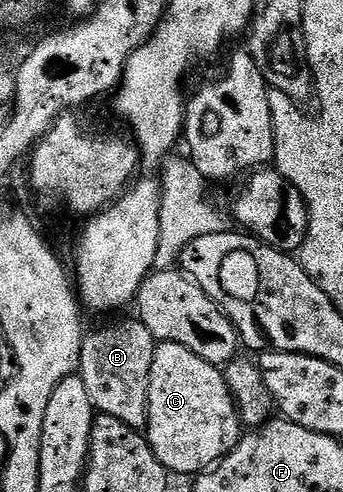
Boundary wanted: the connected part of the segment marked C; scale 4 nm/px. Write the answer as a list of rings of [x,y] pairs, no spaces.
[[[159,343],[153,353],[153,365],[149,369],[149,397],[147,398],[147,426],[145,434],[157,461],[172,476],[191,475],[214,468],[223,456],[239,444],[241,424],[231,390],[227,387],[226,374],[216,364],[197,357],[180,343]]]

